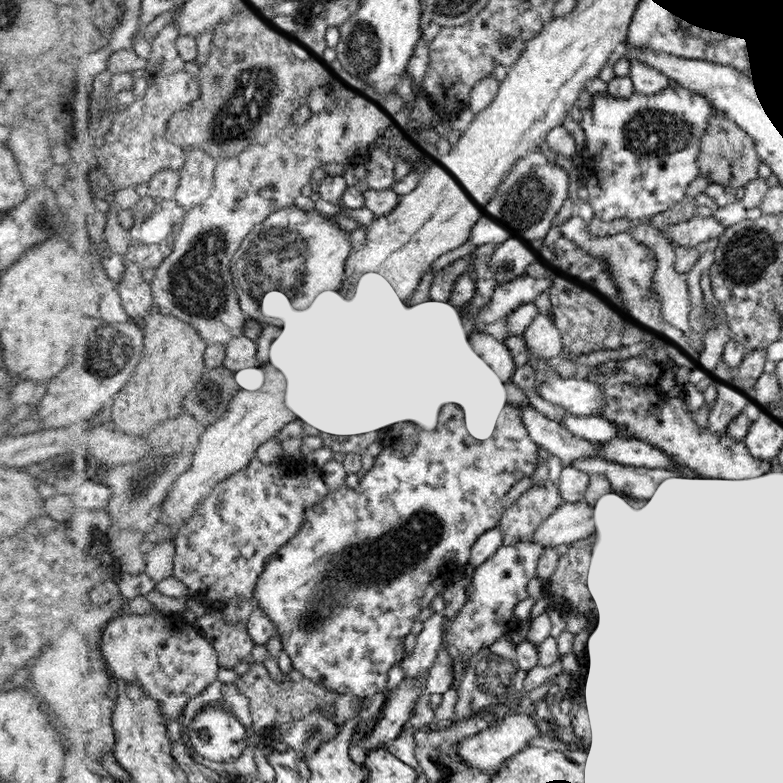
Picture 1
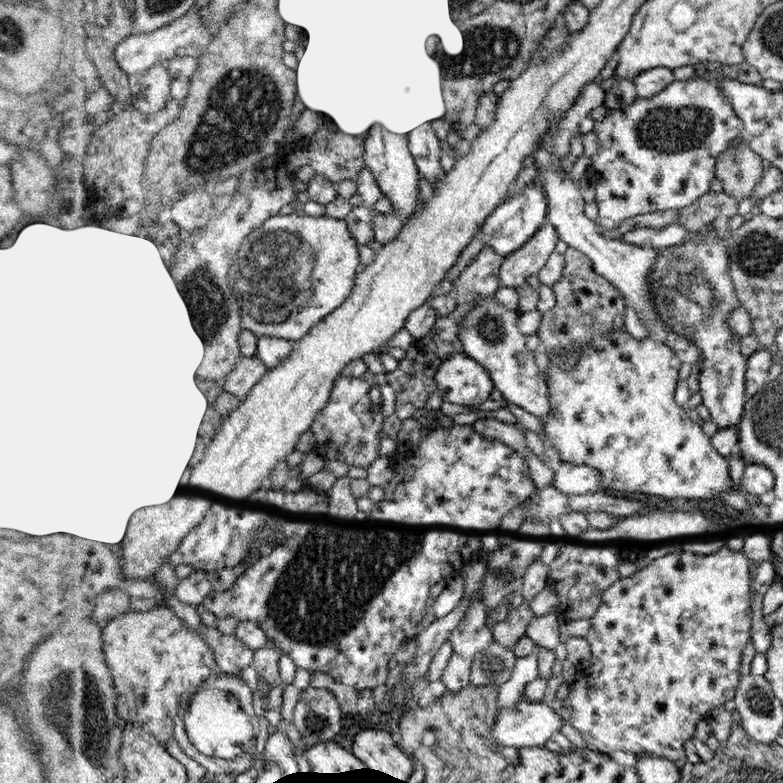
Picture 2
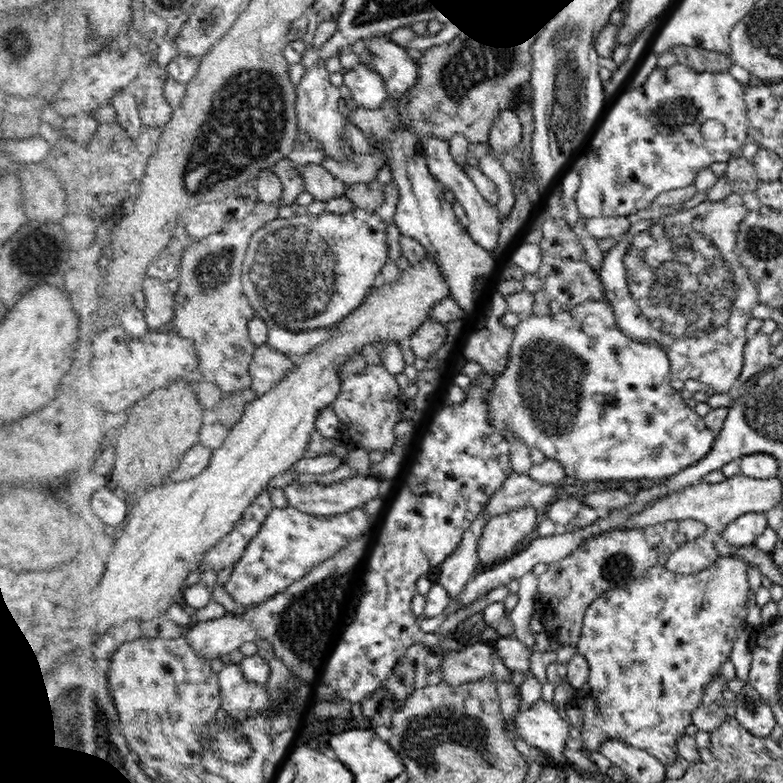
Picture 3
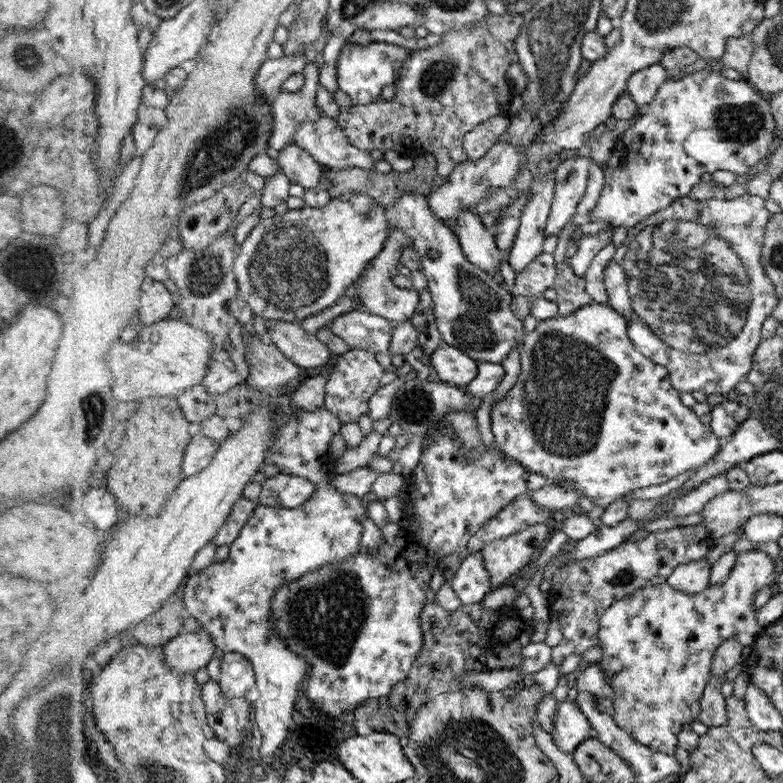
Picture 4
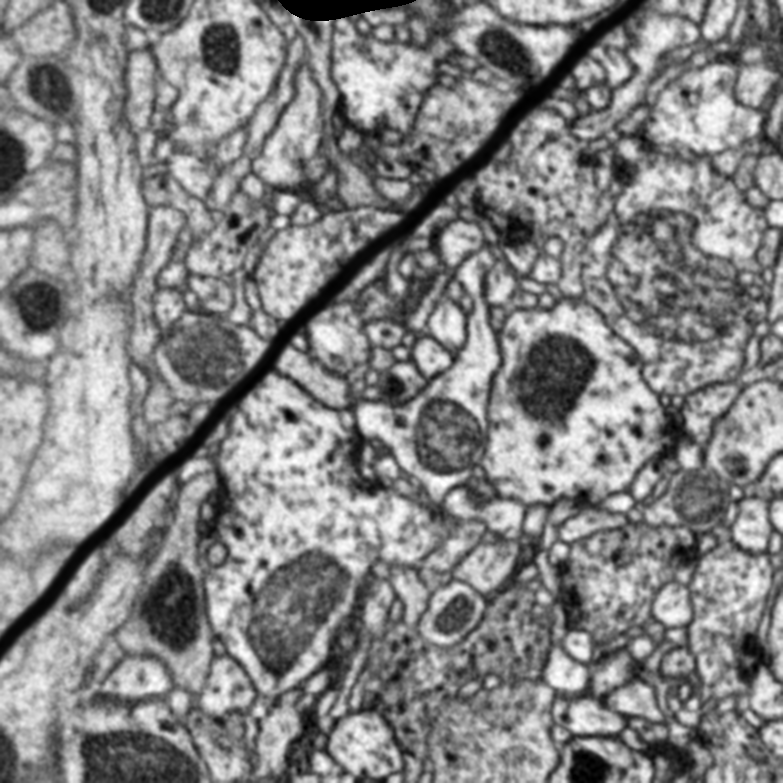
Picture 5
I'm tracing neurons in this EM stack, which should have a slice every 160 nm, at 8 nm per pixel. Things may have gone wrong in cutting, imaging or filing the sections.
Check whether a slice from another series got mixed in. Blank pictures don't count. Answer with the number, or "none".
none

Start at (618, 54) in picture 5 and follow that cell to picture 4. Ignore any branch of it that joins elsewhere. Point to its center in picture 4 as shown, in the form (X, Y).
(643, 86)

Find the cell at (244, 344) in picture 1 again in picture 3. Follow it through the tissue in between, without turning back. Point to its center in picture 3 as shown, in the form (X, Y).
(271, 367)

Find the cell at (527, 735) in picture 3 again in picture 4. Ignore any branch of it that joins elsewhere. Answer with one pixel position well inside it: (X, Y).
(571, 728)

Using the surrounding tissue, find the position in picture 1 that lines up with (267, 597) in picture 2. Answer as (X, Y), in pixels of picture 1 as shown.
(267, 611)

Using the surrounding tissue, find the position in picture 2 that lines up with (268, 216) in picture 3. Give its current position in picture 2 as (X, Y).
(259, 217)

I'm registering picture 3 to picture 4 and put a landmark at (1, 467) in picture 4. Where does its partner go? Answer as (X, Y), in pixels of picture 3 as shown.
(5, 469)

